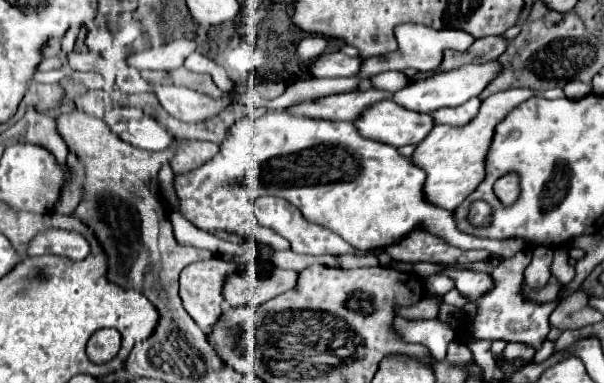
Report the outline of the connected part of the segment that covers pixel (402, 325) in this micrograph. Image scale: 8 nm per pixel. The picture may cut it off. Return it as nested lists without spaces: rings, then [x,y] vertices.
[[[395,319],[393,329],[403,335],[403,341],[425,345],[429,349],[431,359],[435,361],[443,361],[447,353],[447,345],[453,339],[457,339],[457,331],[453,331],[447,323],[441,323],[437,319],[433,321]]]

